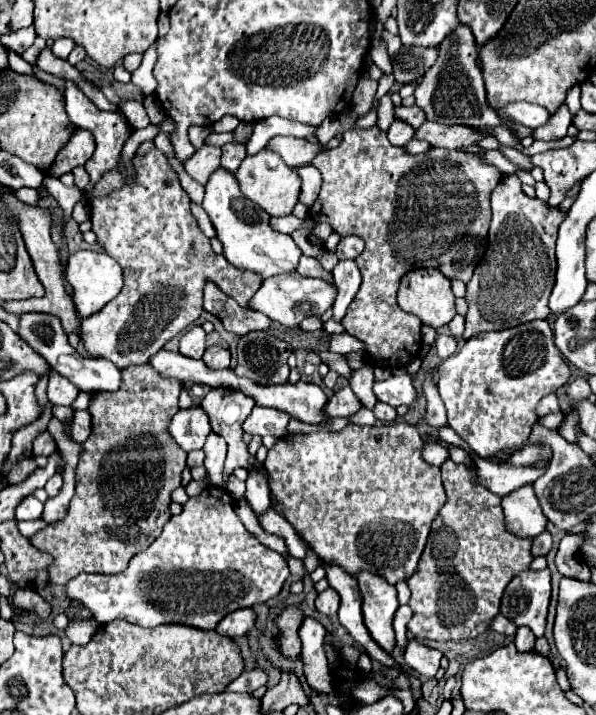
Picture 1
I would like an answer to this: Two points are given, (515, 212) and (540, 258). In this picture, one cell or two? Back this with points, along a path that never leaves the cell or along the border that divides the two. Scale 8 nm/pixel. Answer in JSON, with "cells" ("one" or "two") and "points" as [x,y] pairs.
{"cells":"one","points":[[532,235]]}

